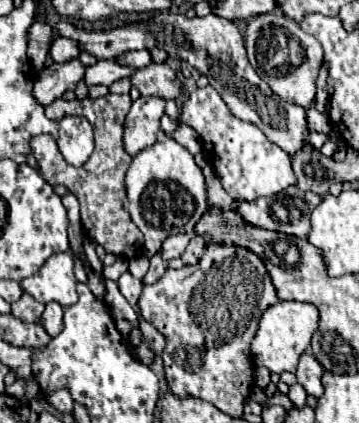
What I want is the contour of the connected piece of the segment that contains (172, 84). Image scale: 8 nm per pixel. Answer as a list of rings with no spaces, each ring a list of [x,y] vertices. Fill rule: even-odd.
[[[151,63],[139,69],[131,77],[131,85],[137,87],[143,97],[159,97],[165,101],[177,99],[183,89],[183,83],[167,63]]]

